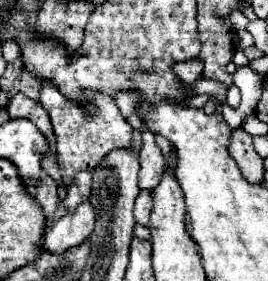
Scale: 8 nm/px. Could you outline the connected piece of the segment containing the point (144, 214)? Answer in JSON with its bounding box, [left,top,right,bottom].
[134,190,152,226]

